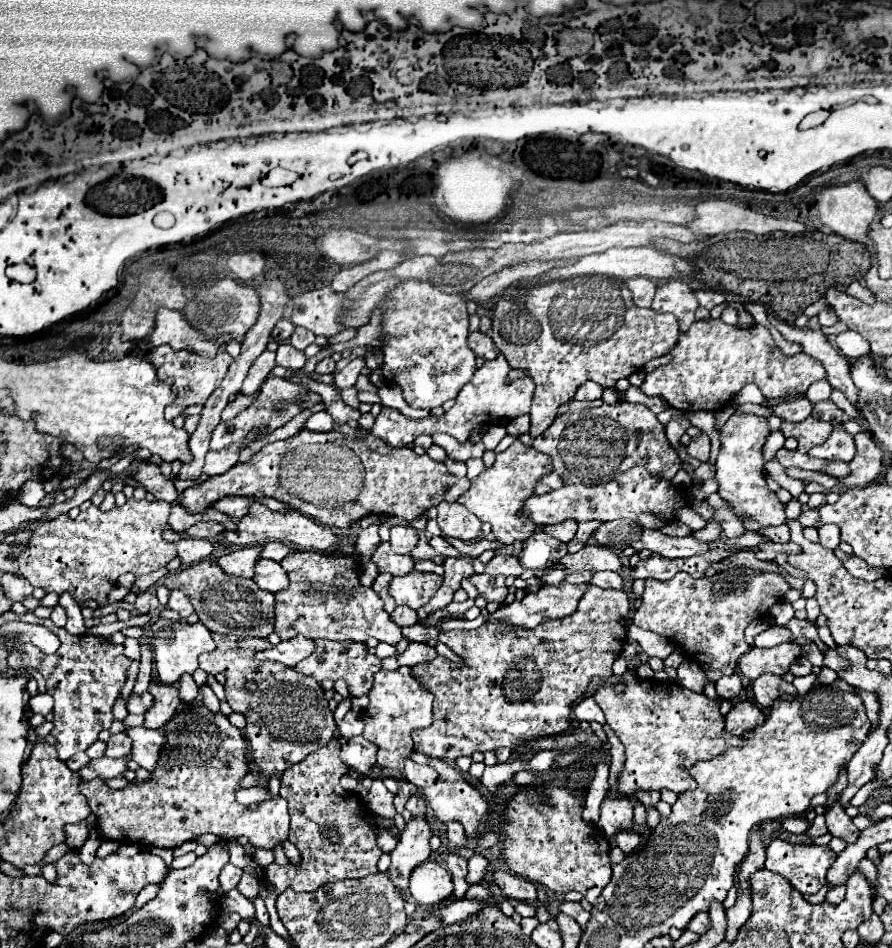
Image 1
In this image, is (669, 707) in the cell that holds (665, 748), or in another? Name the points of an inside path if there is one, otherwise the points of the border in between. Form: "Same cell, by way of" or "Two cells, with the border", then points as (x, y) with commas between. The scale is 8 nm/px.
Same cell, by way of (668, 747)

